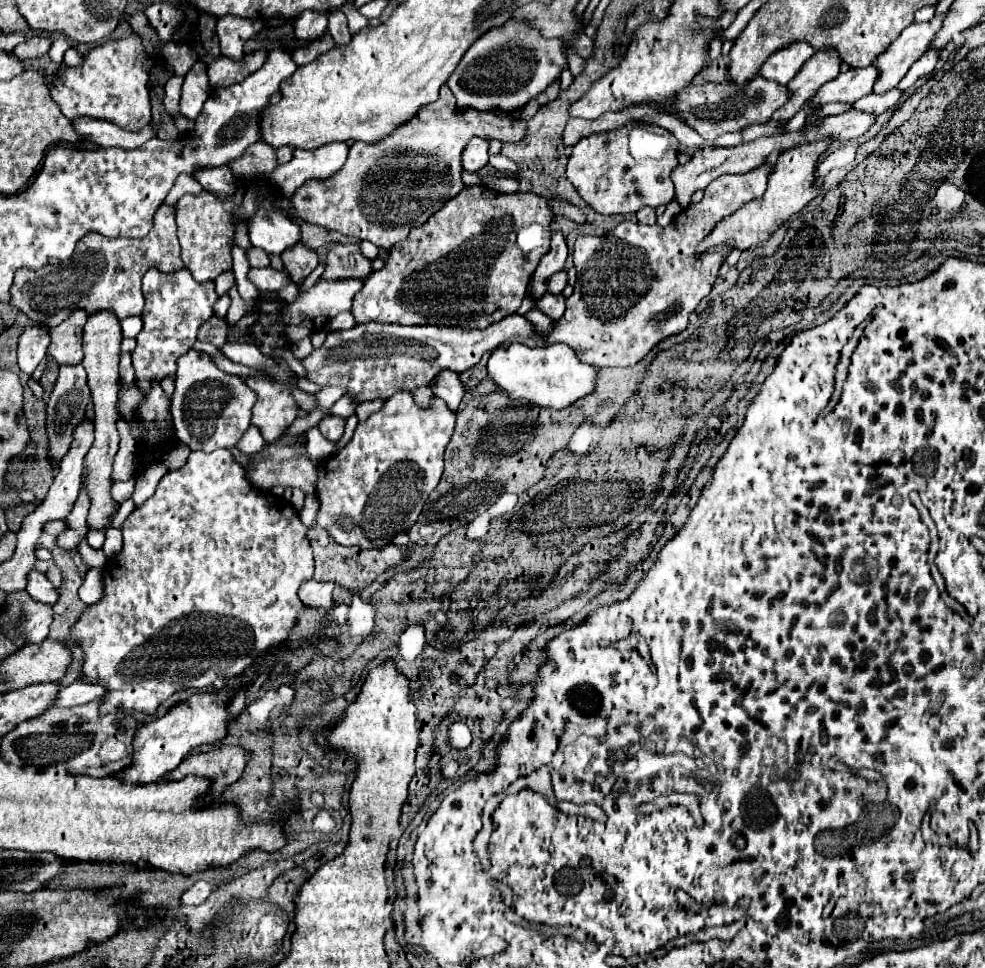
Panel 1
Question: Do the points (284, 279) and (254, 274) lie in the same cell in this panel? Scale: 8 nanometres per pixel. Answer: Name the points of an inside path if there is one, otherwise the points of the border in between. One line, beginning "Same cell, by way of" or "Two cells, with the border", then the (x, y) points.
Same cell, by way of (269, 278)

